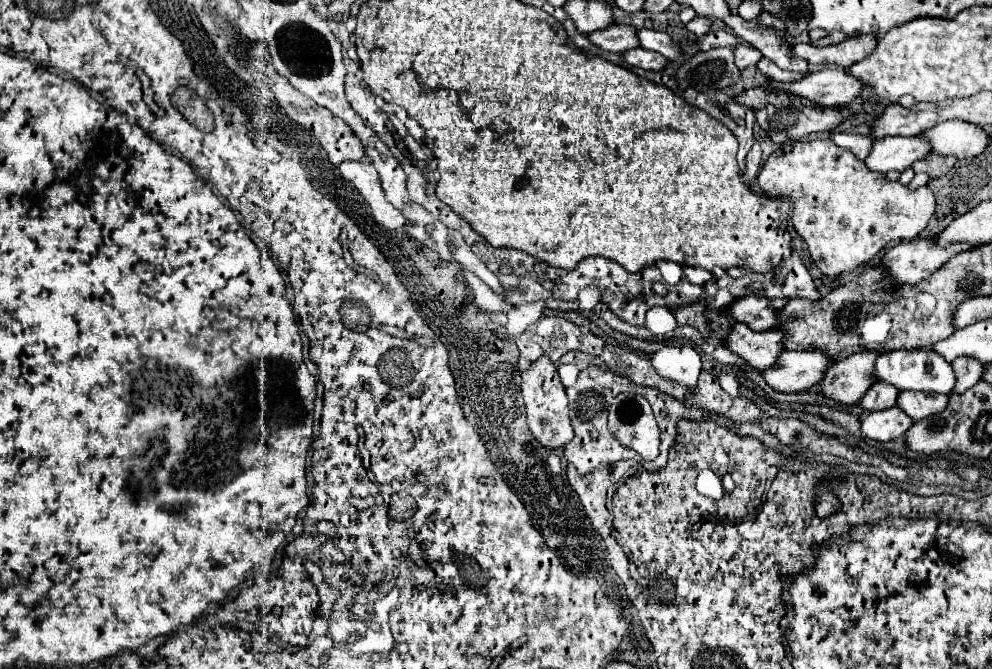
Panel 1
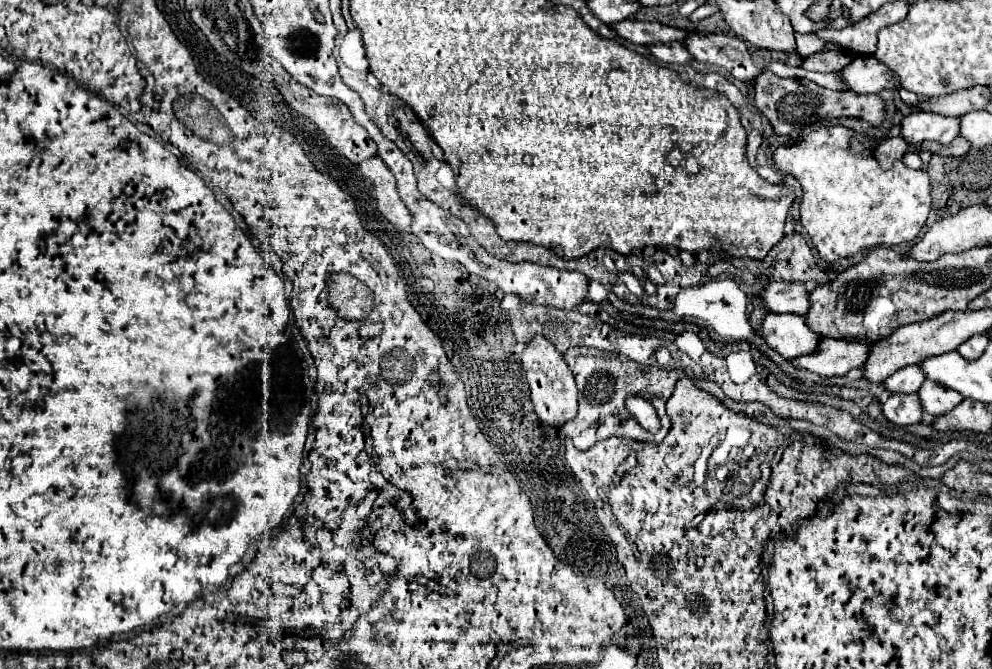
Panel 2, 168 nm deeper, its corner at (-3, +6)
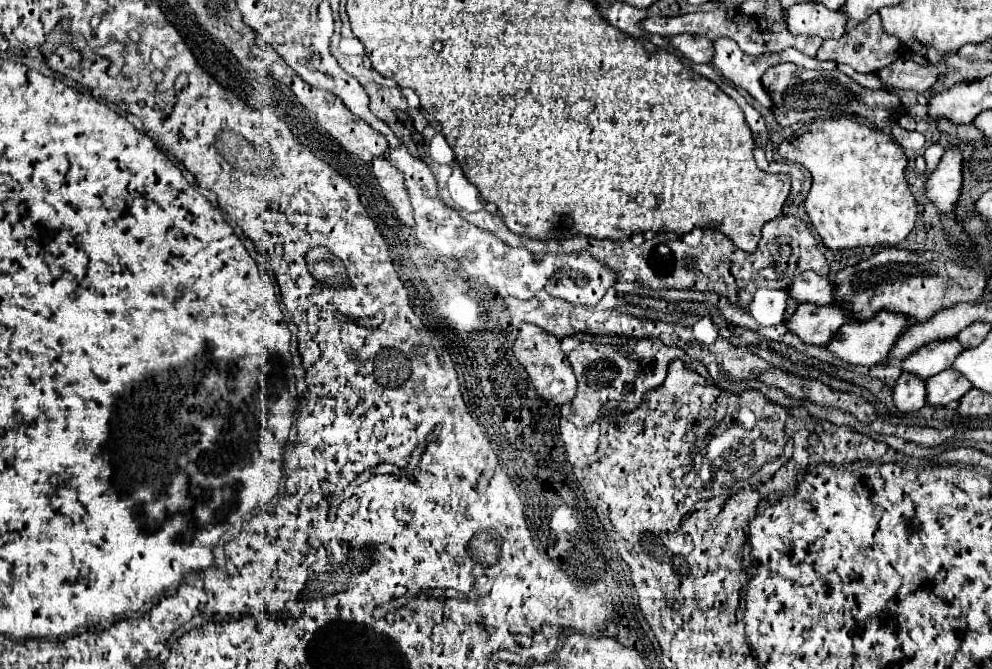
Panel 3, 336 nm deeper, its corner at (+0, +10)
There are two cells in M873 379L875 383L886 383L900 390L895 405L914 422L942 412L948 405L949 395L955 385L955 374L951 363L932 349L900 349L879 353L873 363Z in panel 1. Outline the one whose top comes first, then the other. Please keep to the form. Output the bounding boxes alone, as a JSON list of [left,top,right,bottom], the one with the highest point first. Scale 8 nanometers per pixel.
[[873,349,955,395],[896,391,949,422]]

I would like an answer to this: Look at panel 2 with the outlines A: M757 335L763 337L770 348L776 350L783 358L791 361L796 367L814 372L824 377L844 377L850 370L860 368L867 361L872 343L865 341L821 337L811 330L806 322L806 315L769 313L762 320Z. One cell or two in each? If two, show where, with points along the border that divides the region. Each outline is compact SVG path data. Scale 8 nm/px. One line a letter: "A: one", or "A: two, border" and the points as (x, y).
A: two, border (822, 337), (811, 353), (806, 353), (789, 360)

